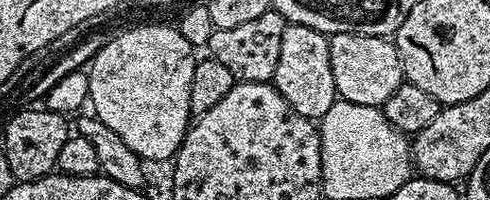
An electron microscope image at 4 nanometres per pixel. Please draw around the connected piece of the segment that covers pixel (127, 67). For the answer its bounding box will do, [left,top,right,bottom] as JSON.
[89,25,197,162]

